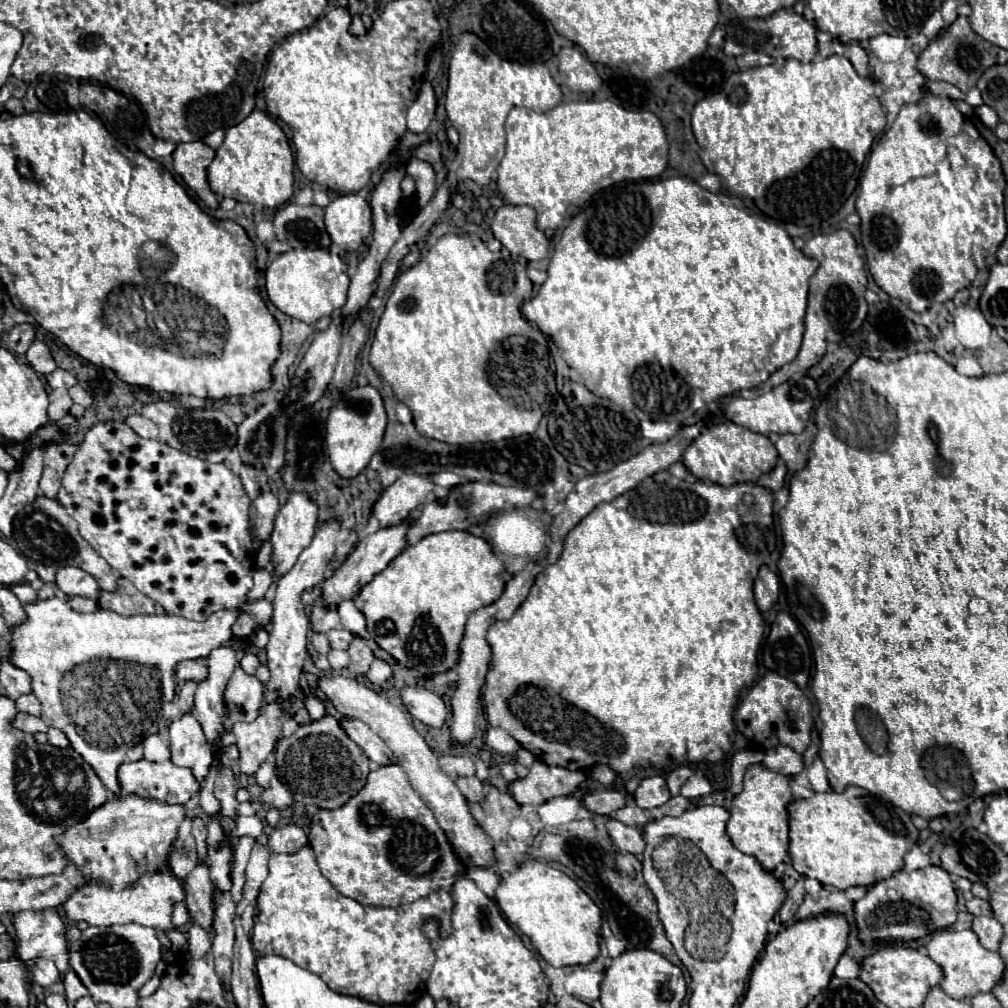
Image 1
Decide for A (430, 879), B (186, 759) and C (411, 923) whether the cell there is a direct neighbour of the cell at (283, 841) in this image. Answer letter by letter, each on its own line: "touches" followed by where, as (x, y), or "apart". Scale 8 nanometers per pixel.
A: touches (306, 836)
B: apart
C: touches (289, 852)

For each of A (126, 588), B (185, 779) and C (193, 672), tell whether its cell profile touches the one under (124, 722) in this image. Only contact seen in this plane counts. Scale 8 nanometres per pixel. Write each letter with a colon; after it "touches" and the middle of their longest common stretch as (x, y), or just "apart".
A: touches (126, 615)
B: touches (117, 777)
C: touches (180, 662)

